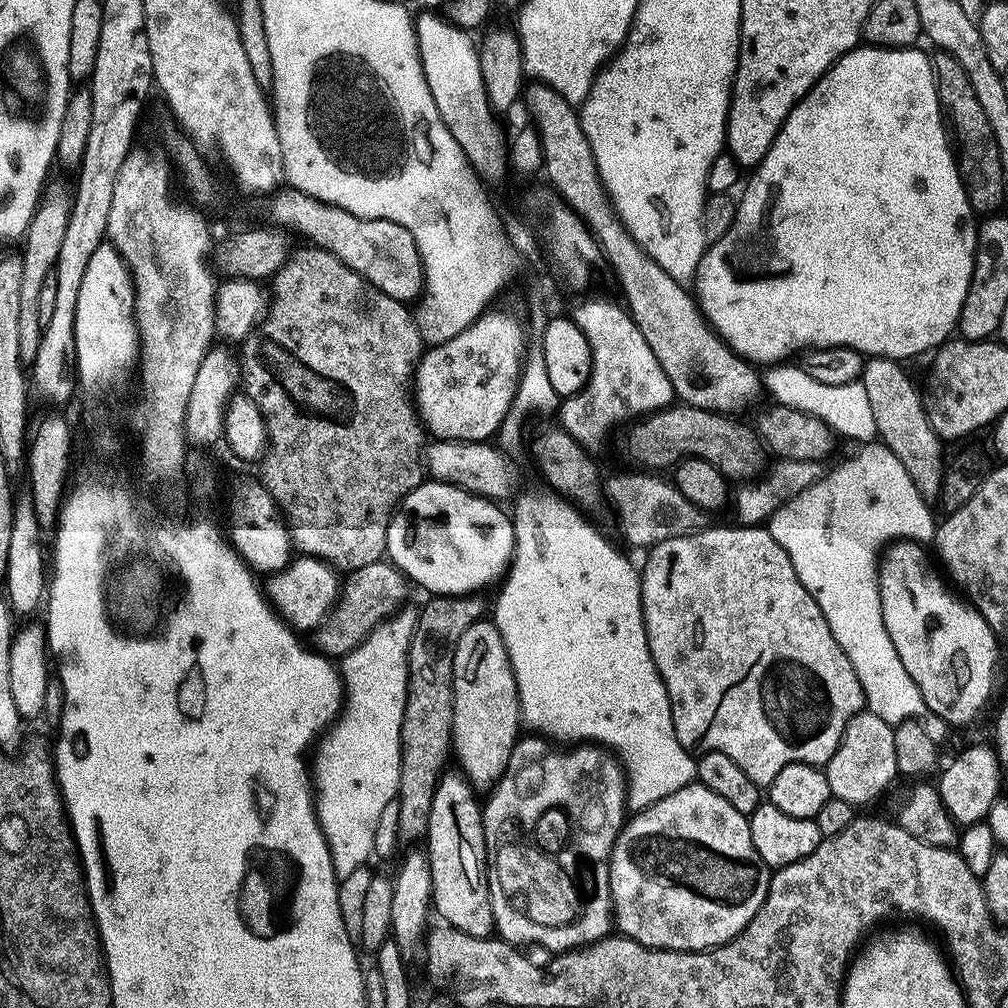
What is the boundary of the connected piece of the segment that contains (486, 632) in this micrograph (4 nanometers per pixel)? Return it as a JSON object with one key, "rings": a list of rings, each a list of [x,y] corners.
{"rings":[[[481,622],[466,630],[454,658],[452,752],[459,771],[477,790],[491,790],[504,777],[522,733],[520,695],[504,639],[495,623]]]}

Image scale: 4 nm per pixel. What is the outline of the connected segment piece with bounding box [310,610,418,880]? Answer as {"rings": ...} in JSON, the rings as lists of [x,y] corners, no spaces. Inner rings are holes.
{"rings":[[[401,611],[376,628],[360,648],[342,660],[342,679],[346,699],[339,720],[319,741],[311,765],[316,793],[316,813],[324,831],[340,880],[350,878],[357,870],[369,867],[376,856],[375,839],[386,806],[398,800],[402,778],[402,722],[408,701],[408,651],[418,619],[415,611]]]}

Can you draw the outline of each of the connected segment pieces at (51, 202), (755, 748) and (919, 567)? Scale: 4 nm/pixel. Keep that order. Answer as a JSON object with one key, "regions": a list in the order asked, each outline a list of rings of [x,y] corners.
{"regions":[[[[60,180],[49,181],[40,203],[37,205],[35,217],[32,219],[22,246],[24,254],[21,257],[23,264],[20,279],[22,289],[19,291],[19,356],[26,368],[33,367],[37,360],[44,329],[39,313],[42,287],[45,286],[46,278],[53,275],[60,252],[62,252],[62,245],[64,245],[71,219],[73,199],[74,194],[71,187],[69,190]]],[[[709,526],[702,532],[696,532],[692,536],[674,538],[670,542],[662,542],[656,548],[647,553],[648,561],[642,564],[640,589],[642,590],[642,602],[644,603],[644,625],[648,635],[650,654],[660,671],[660,677],[668,688],[670,702],[672,703],[672,717],[674,718],[674,730],[678,734],[678,742],[687,752],[700,754],[705,752],[717,752],[726,754],[746,770],[746,775],[761,788],[771,789],[774,778],[786,770],[791,764],[814,764],[827,766],[830,758],[838,754],[838,746],[846,734],[846,726],[857,714],[865,711],[864,687],[858,682],[858,674],[846,658],[842,646],[838,646],[838,638],[830,630],[818,602],[802,586],[798,574],[794,570],[794,562],[774,542],[771,531],[764,526],[735,526],[736,528],[715,528]]],[[[896,542],[883,553],[880,597],[886,630],[898,658],[902,658],[902,666],[906,666],[906,674],[922,690],[929,712],[941,716],[953,729],[964,728],[987,710],[996,692],[998,636],[987,620],[949,587],[945,577],[932,569],[927,554],[916,544]]]]}

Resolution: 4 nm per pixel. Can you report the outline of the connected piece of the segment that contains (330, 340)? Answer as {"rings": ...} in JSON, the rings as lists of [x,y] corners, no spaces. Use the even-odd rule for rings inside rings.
{"rings":[[[307,246],[301,250],[293,251],[291,257],[282,266],[282,270],[277,272],[274,279],[270,284],[270,315],[265,319],[264,323],[243,341],[242,348],[244,348],[244,356],[239,357],[239,370],[242,373],[242,388],[246,395],[249,396],[258,406],[260,413],[264,415],[264,421],[268,427],[268,450],[264,454],[262,461],[262,467],[264,467],[264,477],[262,477],[262,483],[265,488],[268,489],[268,493],[274,498],[277,508],[280,509],[283,517],[288,522],[288,527],[292,529],[292,542],[295,551],[300,556],[312,556],[316,560],[327,560],[333,568],[339,570],[341,573],[349,574],[354,571],[361,570],[364,566],[371,566],[375,563],[383,561],[385,559],[388,550],[388,527],[392,521],[392,517],[396,515],[396,510],[404,500],[405,496],[411,494],[414,490],[418,490],[420,485],[425,483],[426,480],[426,443],[424,444],[424,436],[426,437],[426,429],[424,423],[420,421],[420,414],[416,410],[416,401],[413,396],[414,381],[416,379],[416,366],[419,364],[420,359],[424,357],[426,351],[426,341],[424,335],[420,333],[420,325],[417,317],[412,316],[409,305],[399,304],[394,298],[390,298],[386,294],[382,294],[382,290],[378,290],[368,280],[358,275],[354,270],[350,270],[350,266],[346,266],[341,262],[338,257],[329,252],[324,252],[323,249],[315,246]]]}

